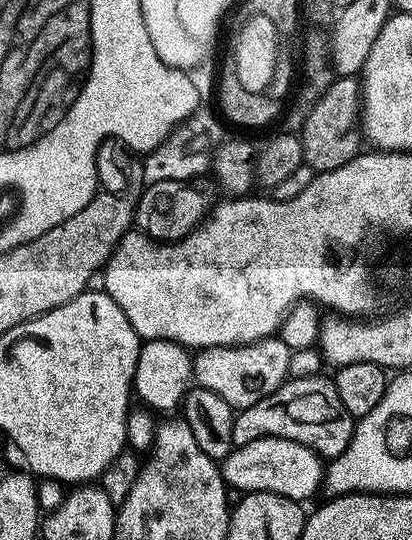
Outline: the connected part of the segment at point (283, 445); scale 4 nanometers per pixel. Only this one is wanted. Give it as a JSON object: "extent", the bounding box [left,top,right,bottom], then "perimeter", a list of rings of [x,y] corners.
{"extent":[222,436,325,502],"perimeter":[[[260,436],[254,442],[233,447],[222,461],[225,485],[237,493],[273,492],[297,502],[311,498],[321,485],[325,465],[311,448],[277,436]]]}

